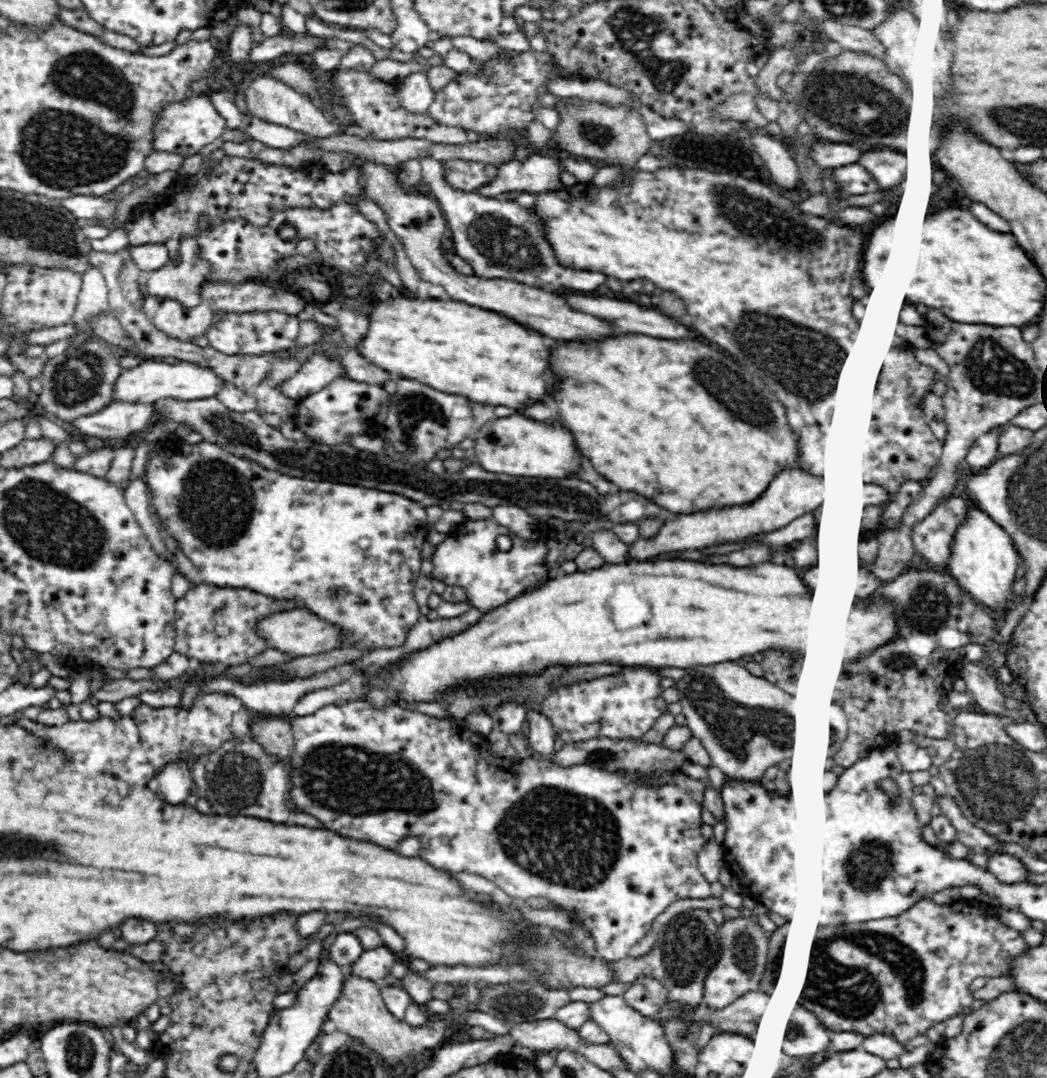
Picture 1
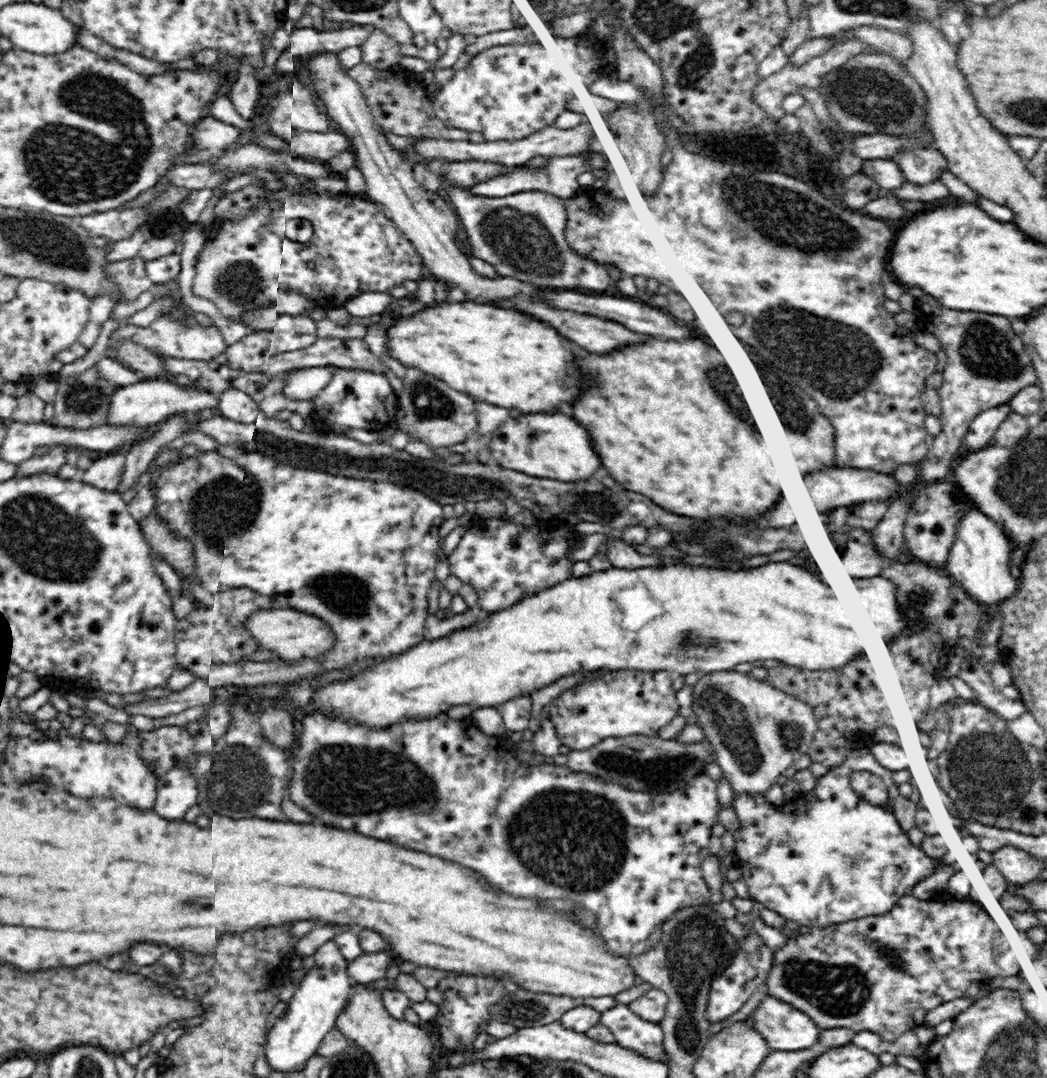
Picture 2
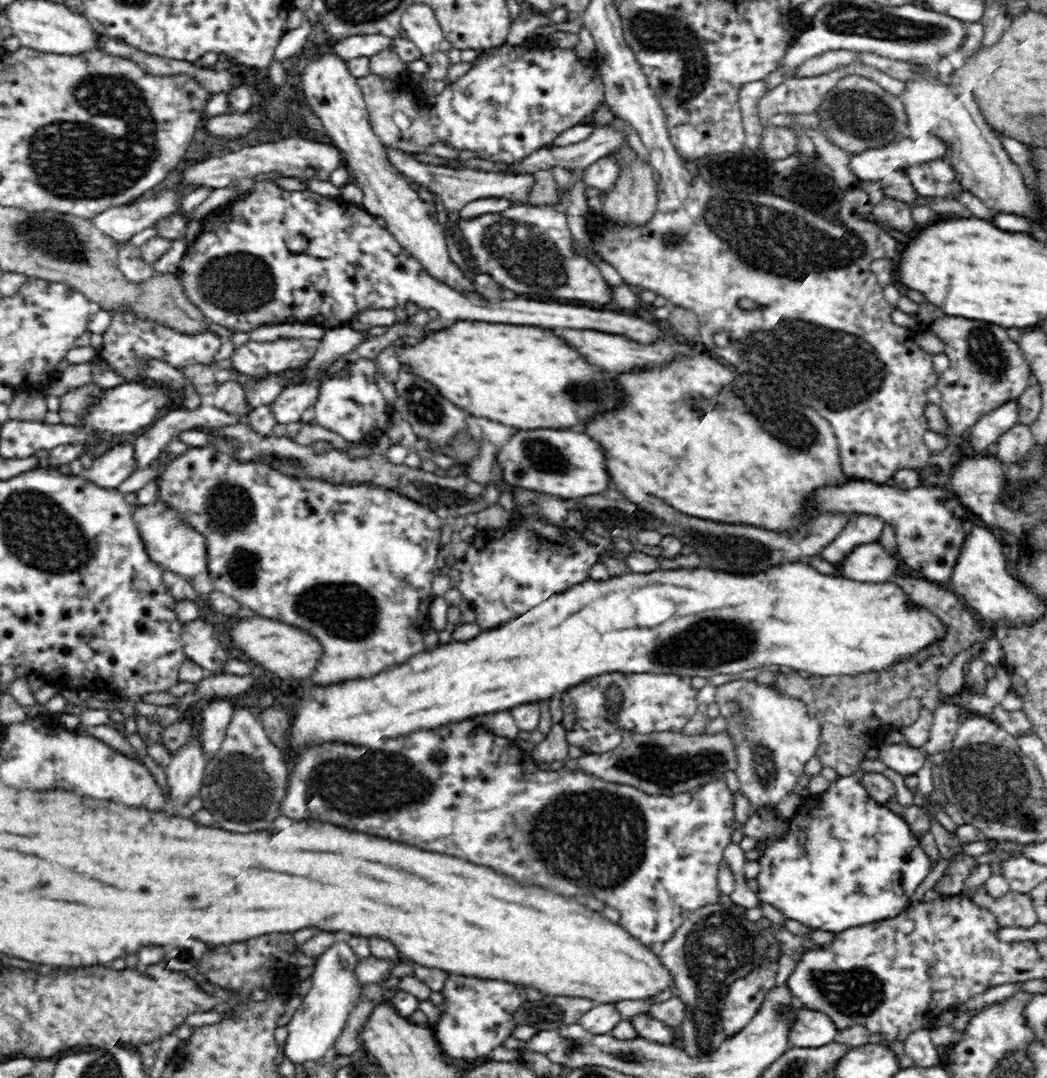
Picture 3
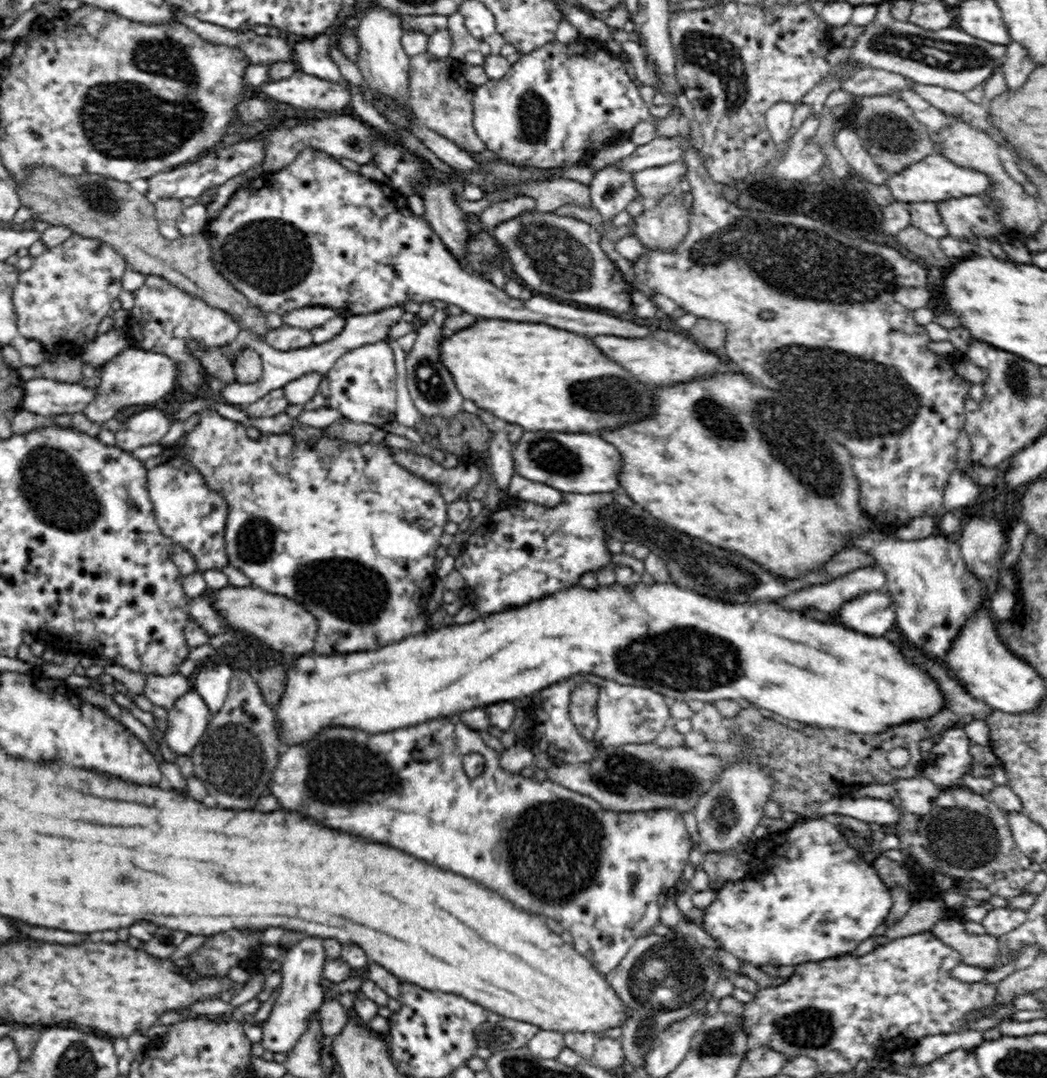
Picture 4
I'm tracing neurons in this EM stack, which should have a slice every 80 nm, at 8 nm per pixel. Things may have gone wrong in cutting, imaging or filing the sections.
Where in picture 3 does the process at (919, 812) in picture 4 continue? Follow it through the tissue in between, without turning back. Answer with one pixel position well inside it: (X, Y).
(946, 720)

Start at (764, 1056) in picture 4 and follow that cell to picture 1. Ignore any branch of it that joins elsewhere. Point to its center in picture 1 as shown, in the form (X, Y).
(795, 1031)

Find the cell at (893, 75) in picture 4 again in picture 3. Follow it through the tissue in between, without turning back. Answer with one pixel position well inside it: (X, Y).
(820, 66)

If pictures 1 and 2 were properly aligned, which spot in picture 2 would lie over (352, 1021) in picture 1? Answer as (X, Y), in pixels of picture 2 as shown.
(354, 1018)

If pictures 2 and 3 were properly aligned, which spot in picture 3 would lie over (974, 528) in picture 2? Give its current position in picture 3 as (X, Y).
(970, 534)

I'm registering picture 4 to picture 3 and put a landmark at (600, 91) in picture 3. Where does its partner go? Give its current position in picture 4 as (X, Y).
(640, 104)

